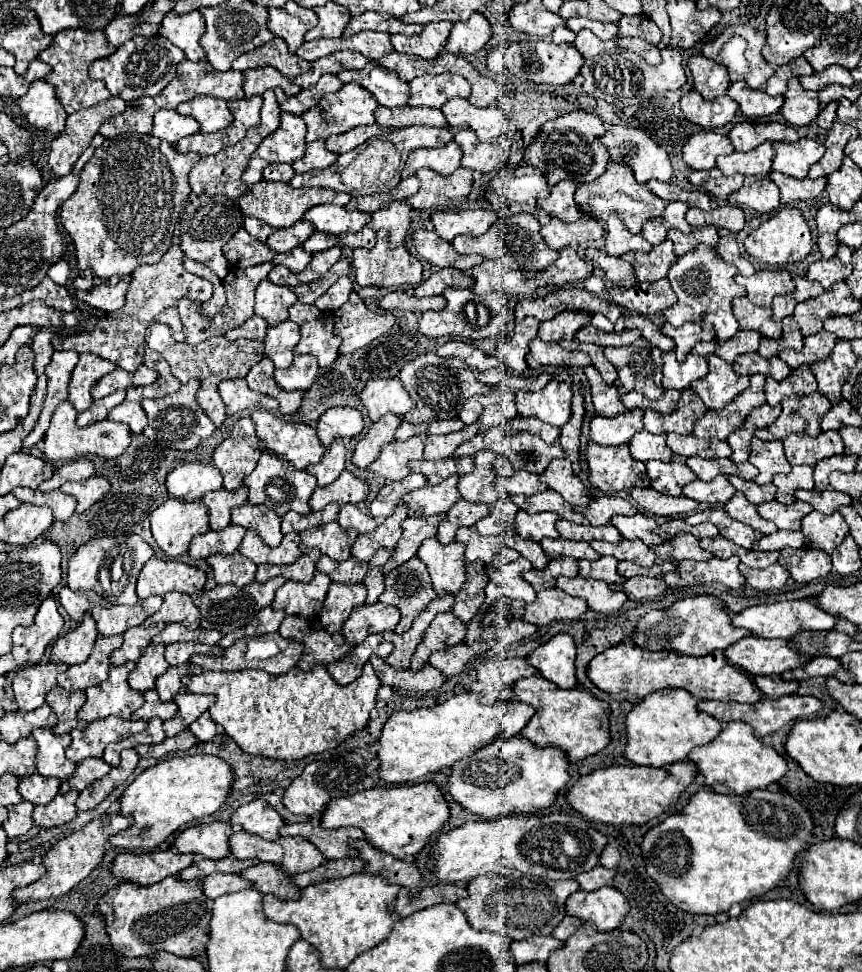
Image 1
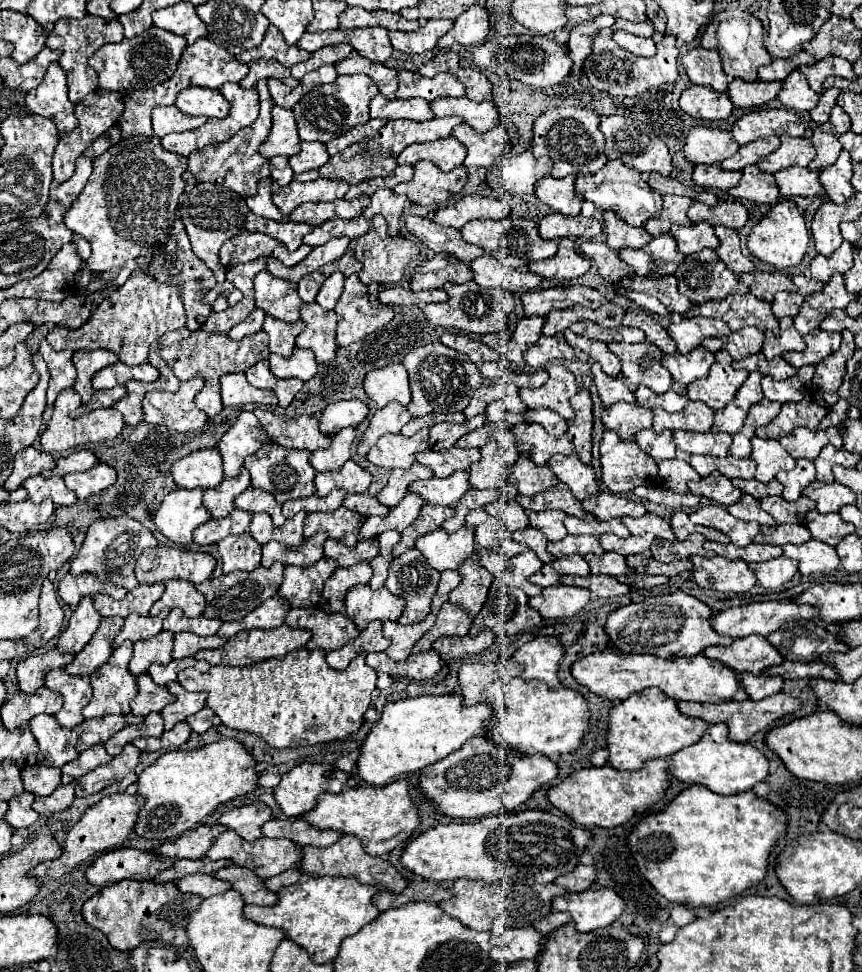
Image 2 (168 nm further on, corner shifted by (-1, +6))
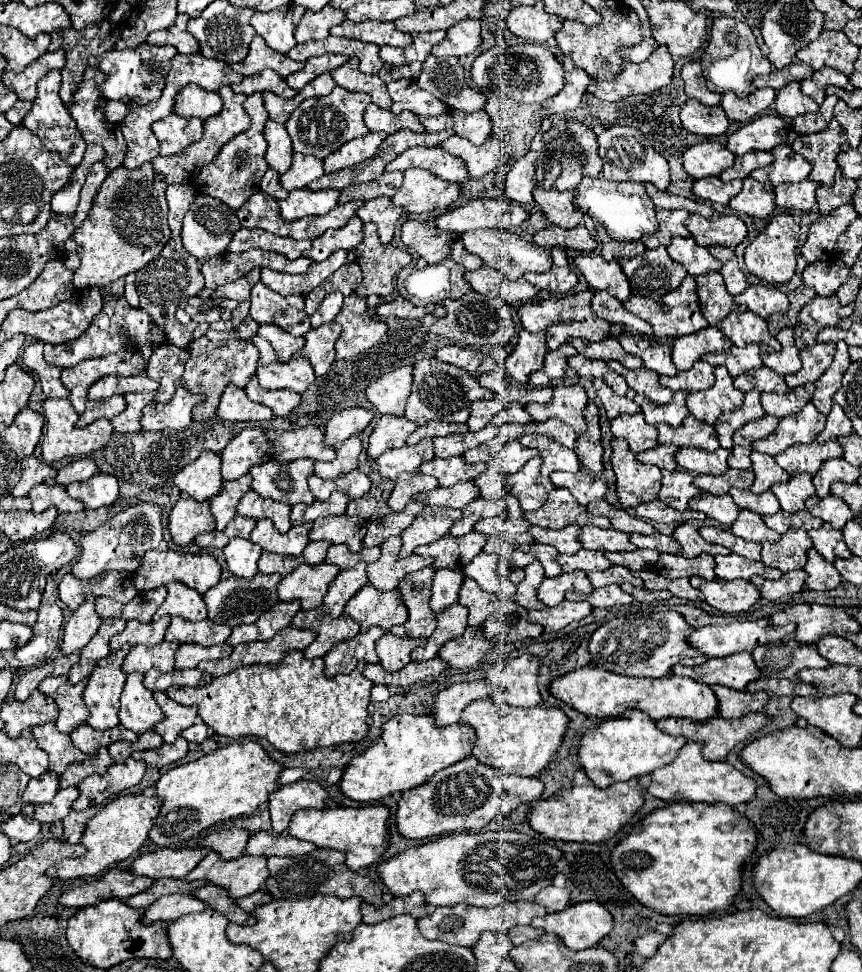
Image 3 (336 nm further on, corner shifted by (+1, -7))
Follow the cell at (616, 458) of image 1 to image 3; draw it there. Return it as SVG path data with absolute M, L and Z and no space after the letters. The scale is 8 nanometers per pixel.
M612 440L612 468L618 480L618 498L624 508L636 508L642 502L658 498L662 482L660 468L638 462L626 440Z

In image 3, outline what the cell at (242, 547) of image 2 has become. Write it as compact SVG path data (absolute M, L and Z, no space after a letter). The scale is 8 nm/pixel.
M232 538L224 546L224 556L228 562L228 570L238 578L252 578L258 572L258 558L262 548L246 538Z

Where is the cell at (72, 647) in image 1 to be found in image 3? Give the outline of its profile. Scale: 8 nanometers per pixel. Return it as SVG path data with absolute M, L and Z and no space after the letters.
M86 596L86 602L78 606L78 610L70 616L68 624L64 626L64 636L62 636L62 652L72 654L82 650L92 636L98 632L102 620L94 610L94 598Z

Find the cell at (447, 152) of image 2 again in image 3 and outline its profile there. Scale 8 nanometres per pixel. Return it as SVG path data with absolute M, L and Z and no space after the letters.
M438 146L434 148L408 148L406 152L398 154L390 164L386 164L386 170L392 172L392 170L408 170L412 166L418 166L418 168L424 168L424 170L430 170L432 174L440 176L442 180L448 180L448 182L464 182L468 172L466 172L466 166L460 158L454 158L452 154L440 150Z

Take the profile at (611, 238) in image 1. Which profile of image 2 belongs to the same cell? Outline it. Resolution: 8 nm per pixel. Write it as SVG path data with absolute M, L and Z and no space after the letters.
M614 211L604 213L604 227L606 227L606 243L618 251L624 247L642 249L652 241L652 237L642 227L632 227L624 219L620 219Z

